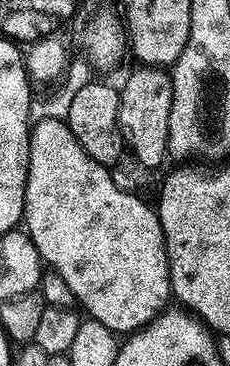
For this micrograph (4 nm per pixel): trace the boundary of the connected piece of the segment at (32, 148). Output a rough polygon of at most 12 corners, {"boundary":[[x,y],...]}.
{"boundary":[[34,122],[23,227],[84,314],[170,302],[156,210]]}

